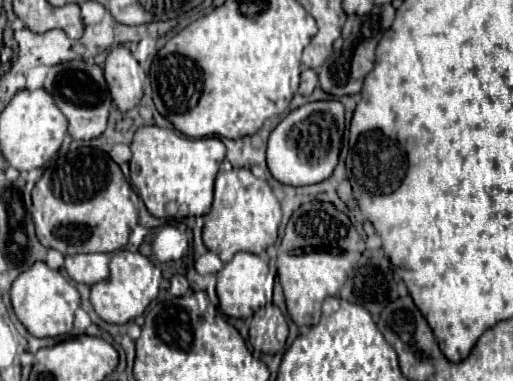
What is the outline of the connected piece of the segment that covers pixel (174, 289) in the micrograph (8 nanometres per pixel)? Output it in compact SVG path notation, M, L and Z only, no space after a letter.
M174 275L172 279L170 279L170 293L172 295L184 295L188 291L188 281L186 281L186 277L184 275Z

